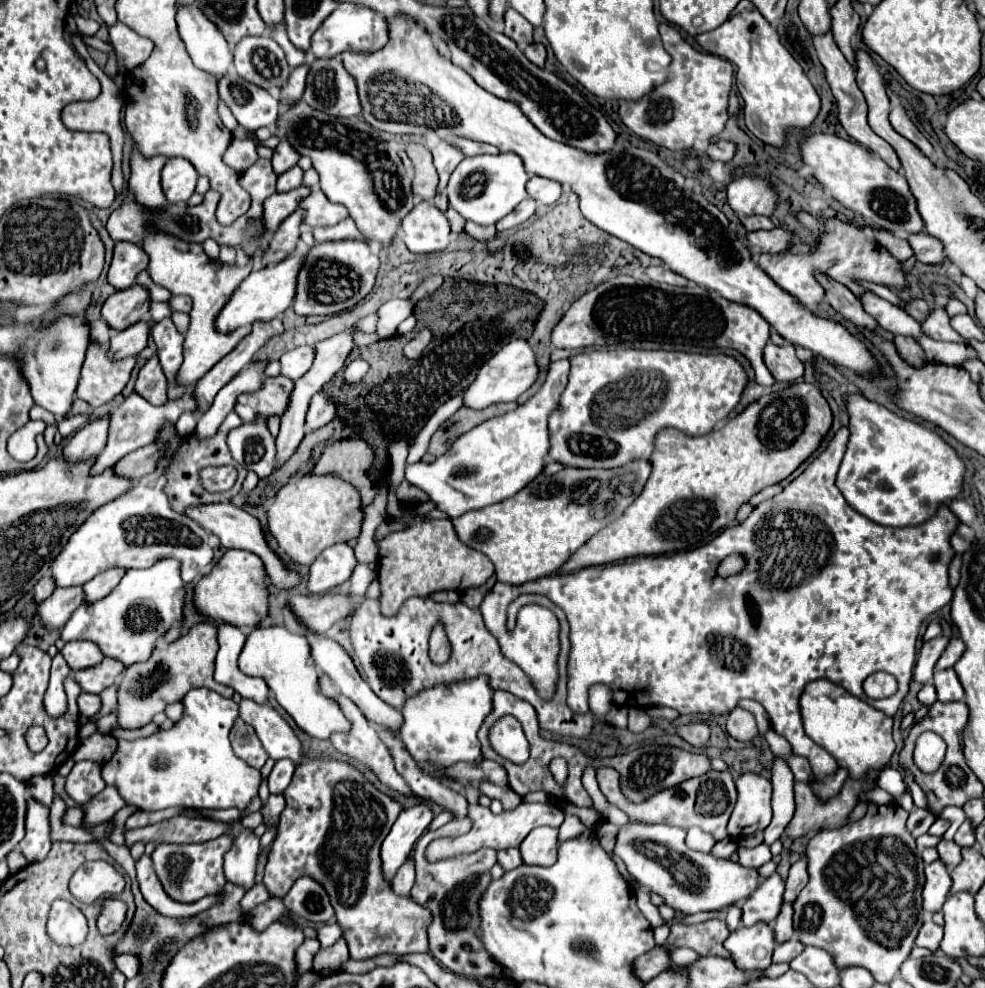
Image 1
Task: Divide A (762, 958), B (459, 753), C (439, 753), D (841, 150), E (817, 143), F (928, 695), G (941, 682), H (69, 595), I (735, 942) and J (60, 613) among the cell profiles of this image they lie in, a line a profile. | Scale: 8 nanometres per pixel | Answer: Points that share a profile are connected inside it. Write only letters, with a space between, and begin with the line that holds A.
A I
B C
D E
F
G
H J

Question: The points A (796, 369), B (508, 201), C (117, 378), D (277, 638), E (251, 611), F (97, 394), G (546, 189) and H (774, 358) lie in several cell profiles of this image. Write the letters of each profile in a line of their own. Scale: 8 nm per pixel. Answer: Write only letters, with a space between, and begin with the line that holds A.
A H
B
C F
D
E
G

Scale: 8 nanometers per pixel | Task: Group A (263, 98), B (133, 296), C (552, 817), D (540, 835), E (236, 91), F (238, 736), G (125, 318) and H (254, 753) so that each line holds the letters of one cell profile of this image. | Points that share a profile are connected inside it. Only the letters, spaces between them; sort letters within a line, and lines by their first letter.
A E
B G
C
D
F H

